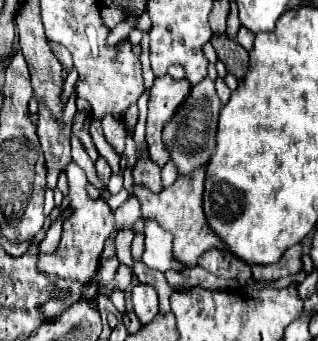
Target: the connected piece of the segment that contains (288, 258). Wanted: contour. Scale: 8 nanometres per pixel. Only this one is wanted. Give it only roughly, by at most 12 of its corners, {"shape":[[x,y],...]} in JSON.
{"shape":[[302,243],[276,265],[254,265],[256,281],[276,281],[302,269]]}

